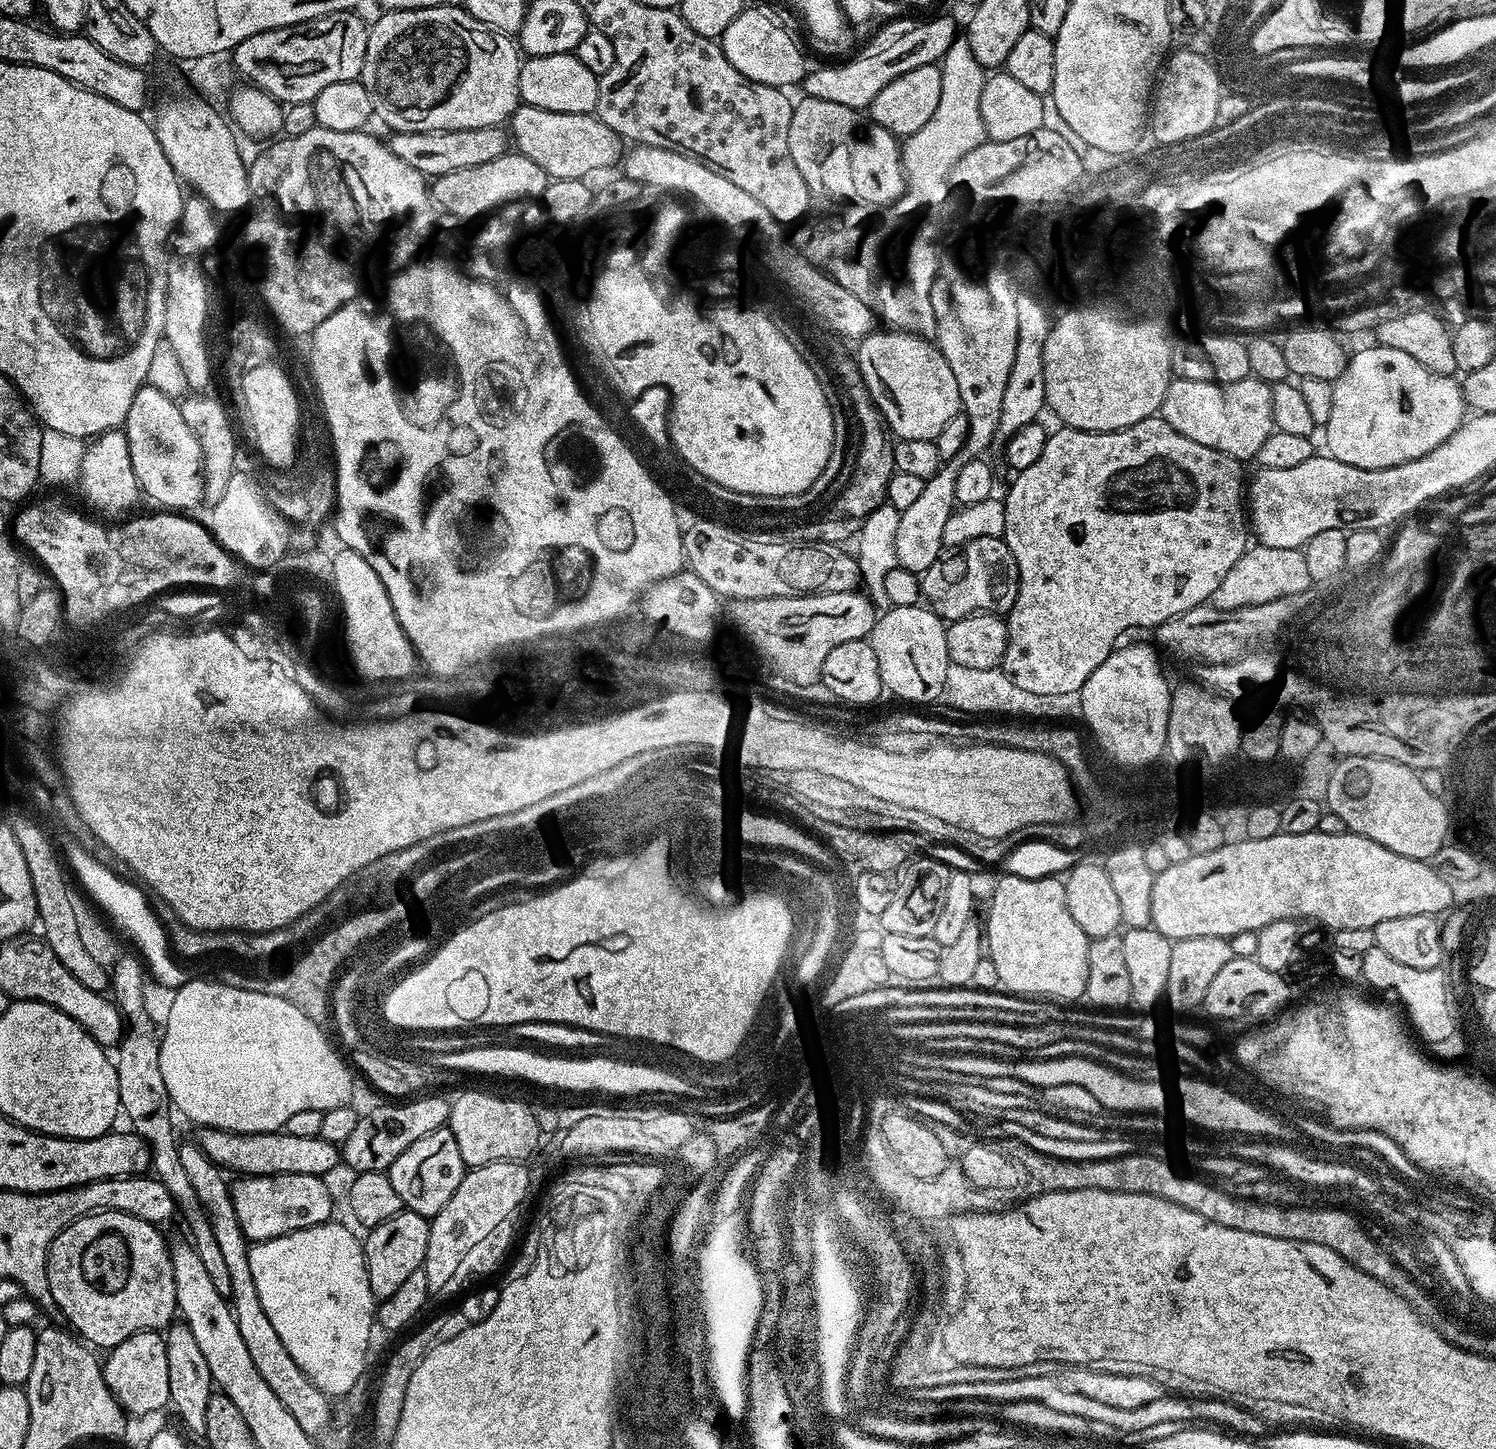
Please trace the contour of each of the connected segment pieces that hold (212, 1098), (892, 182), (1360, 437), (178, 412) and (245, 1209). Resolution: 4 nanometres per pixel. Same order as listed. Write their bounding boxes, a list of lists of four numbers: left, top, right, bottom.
[[160,978,352,1132],[790,96,906,206],[1323,346,1466,468],[122,383,204,510],[231,1174,332,1242]]

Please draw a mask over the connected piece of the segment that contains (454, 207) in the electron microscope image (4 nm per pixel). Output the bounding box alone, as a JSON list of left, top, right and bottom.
[430,150,550,221]

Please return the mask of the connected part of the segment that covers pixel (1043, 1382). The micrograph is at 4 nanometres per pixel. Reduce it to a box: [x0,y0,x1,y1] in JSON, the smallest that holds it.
[915,1376,1198,1433]

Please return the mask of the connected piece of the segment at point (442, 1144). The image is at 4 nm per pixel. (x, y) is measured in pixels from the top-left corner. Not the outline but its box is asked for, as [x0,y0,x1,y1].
[387,1126,466,1218]

